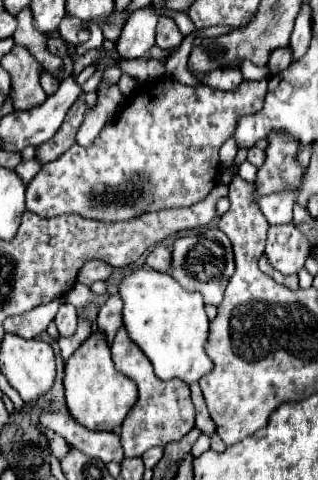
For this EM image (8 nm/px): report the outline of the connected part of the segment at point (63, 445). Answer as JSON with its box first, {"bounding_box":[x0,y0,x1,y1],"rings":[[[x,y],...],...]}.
{"bounding_box":[41,429,71,461],"rings":[[[41,429],[47,437],[49,437],[49,443],[51,443],[51,449],[53,449],[53,455],[61,461],[67,453],[69,453],[69,449],[71,449],[71,445],[61,437],[61,435],[57,435],[57,433],[53,433],[53,431],[49,431],[49,429]]]}

